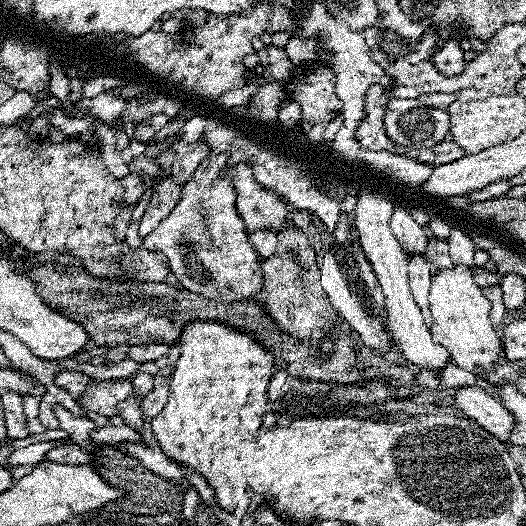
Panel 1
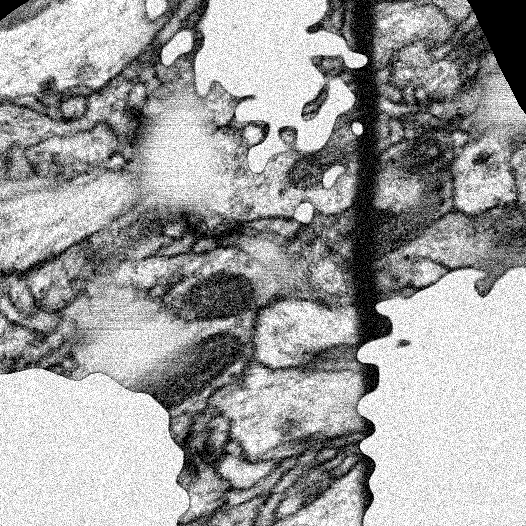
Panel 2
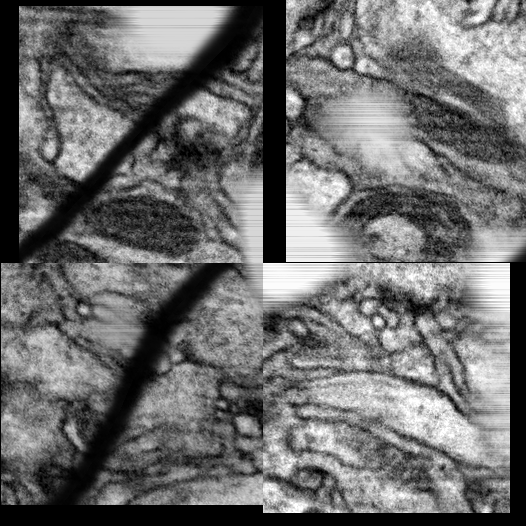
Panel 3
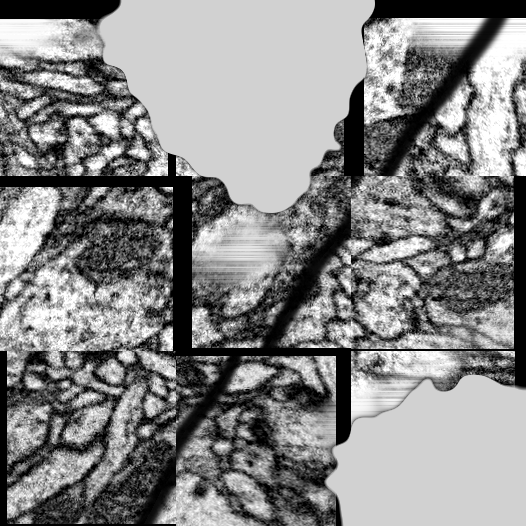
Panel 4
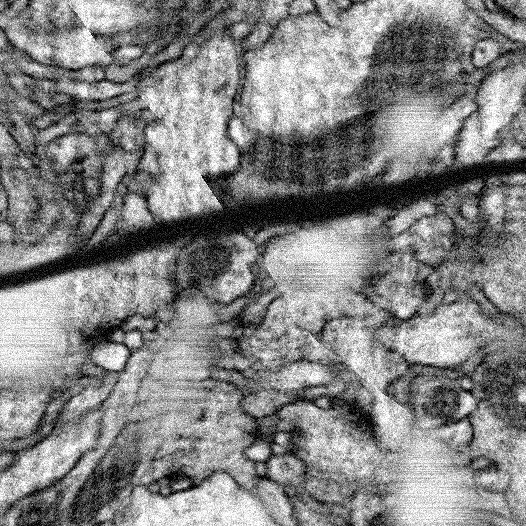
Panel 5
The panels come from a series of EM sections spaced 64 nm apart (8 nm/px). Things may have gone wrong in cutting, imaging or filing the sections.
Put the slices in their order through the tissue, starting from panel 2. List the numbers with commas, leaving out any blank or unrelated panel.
2, 3, 5, 4, 1

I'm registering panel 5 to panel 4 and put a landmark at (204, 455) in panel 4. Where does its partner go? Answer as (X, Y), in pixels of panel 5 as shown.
(241, 458)

